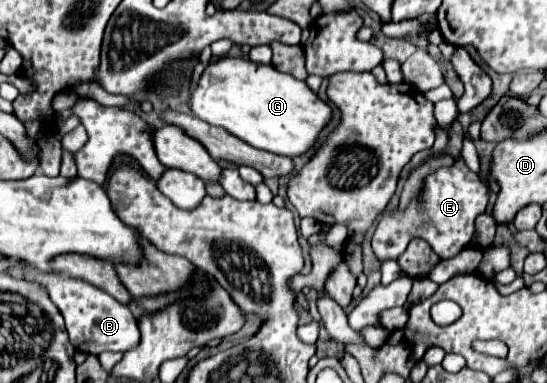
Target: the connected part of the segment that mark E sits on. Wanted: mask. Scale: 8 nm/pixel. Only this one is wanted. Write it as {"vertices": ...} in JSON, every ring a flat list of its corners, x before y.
{"vertices":[[457,157,451,167,441,167,423,179,421,191,411,199,411,203,399,211,383,211,381,221,373,233,373,253,379,261,397,259,411,239,425,239,441,259,451,259,461,253,475,231,475,217,485,213,489,203,489,193,471,169,465,165,463,157]]}

